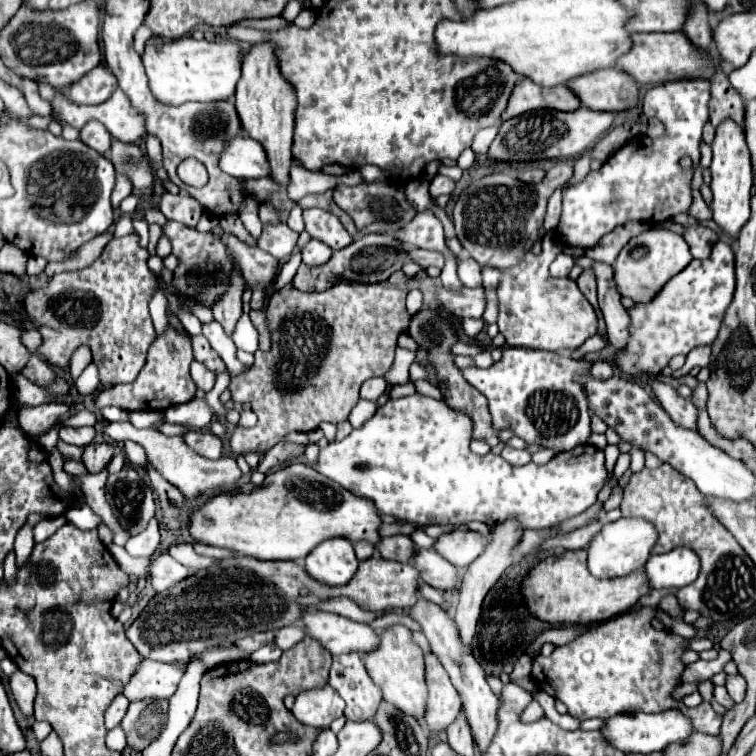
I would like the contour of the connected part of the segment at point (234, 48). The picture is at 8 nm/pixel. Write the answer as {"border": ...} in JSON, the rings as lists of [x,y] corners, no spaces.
{"border":[[[182,37],[162,45],[146,45],[142,63],[146,67],[152,95],[164,105],[182,105],[186,101],[222,101],[234,95],[240,77],[240,47],[238,41],[214,39],[196,41]]]}

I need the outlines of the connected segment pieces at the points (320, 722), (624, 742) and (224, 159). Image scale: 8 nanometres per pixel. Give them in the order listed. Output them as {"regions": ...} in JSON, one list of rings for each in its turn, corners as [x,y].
{"regions":[[[[330,685],[306,689],[296,695],[296,703],[292,707],[294,717],[300,723],[312,727],[330,727],[336,717],[342,717],[344,699]]],[[[670,709],[670,711],[662,711],[656,715],[648,715],[648,713],[622,713],[622,715],[614,715],[604,719],[604,727],[600,729],[602,737],[606,739],[606,743],[622,753],[654,753],[654,751],[662,751],[666,745],[670,743],[682,743],[688,739],[688,735],[692,733],[690,729],[690,719],[684,717],[682,713]]],[[[238,135],[234,141],[226,143],[224,153],[220,153],[220,169],[244,179],[270,177],[270,163],[264,147],[248,135]]]]}

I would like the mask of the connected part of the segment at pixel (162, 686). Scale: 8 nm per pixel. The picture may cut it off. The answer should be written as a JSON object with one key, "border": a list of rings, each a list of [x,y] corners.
{"border":[[[144,659],[130,683],[124,687],[128,701],[142,699],[170,699],[182,679],[184,671],[176,665]]]}

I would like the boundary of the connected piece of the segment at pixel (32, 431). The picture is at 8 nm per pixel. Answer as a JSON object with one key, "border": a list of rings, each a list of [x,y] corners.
{"border":[[[40,405],[40,407],[26,407],[18,411],[18,419],[22,429],[32,437],[46,435],[60,415],[68,411],[66,405]]]}

